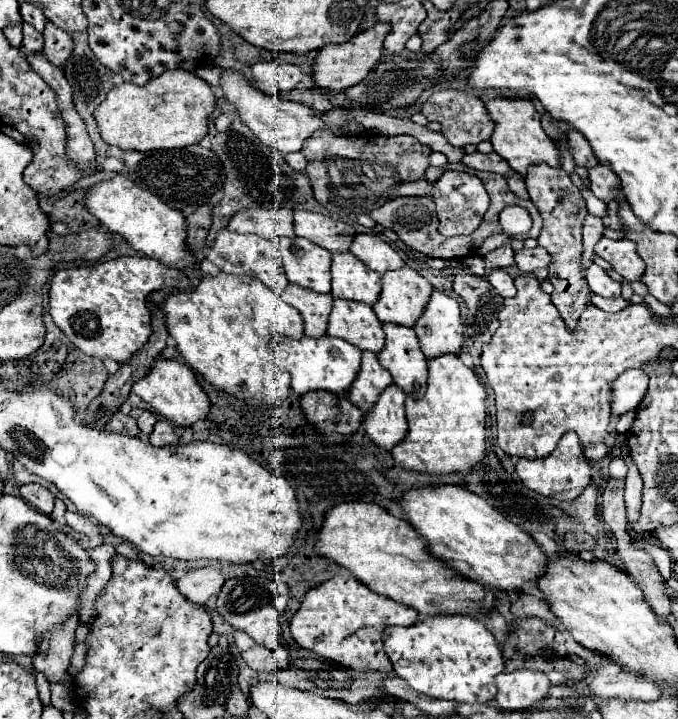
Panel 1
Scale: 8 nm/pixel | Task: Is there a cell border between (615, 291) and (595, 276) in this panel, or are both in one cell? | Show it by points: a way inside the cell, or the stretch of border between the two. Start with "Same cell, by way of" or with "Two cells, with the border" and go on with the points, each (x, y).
Same cell, by way of (607, 281)

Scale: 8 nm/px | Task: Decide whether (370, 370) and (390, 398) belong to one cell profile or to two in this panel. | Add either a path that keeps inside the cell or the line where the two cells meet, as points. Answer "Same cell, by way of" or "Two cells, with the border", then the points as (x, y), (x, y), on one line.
Two cells, with the border (364, 414), (377, 401), (378, 394), (381, 394), (382, 390), (385, 390), (385, 387), (389, 386), (390, 382), (392, 382)

